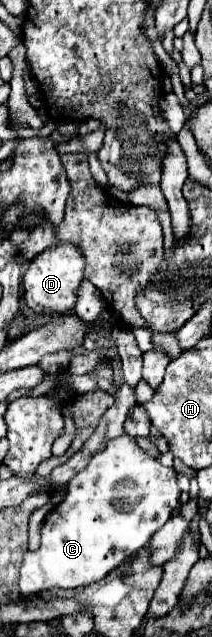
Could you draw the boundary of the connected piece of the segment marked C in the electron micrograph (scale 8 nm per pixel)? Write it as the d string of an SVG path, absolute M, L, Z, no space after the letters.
M122 436L96 454L86 470L76 474L72 482L68 482L68 490L64 500L46 516L40 536L40 548L24 554L24 562L20 568L20 594L24 600L36 598L40 592L50 588L78 588L88 586L92 582L102 580L110 570L114 570L122 560L126 560L132 552L146 546L152 534L164 526L170 518L170 512L180 502L180 488L176 482L176 470L166 468L160 462L146 458L138 448L134 438Z

